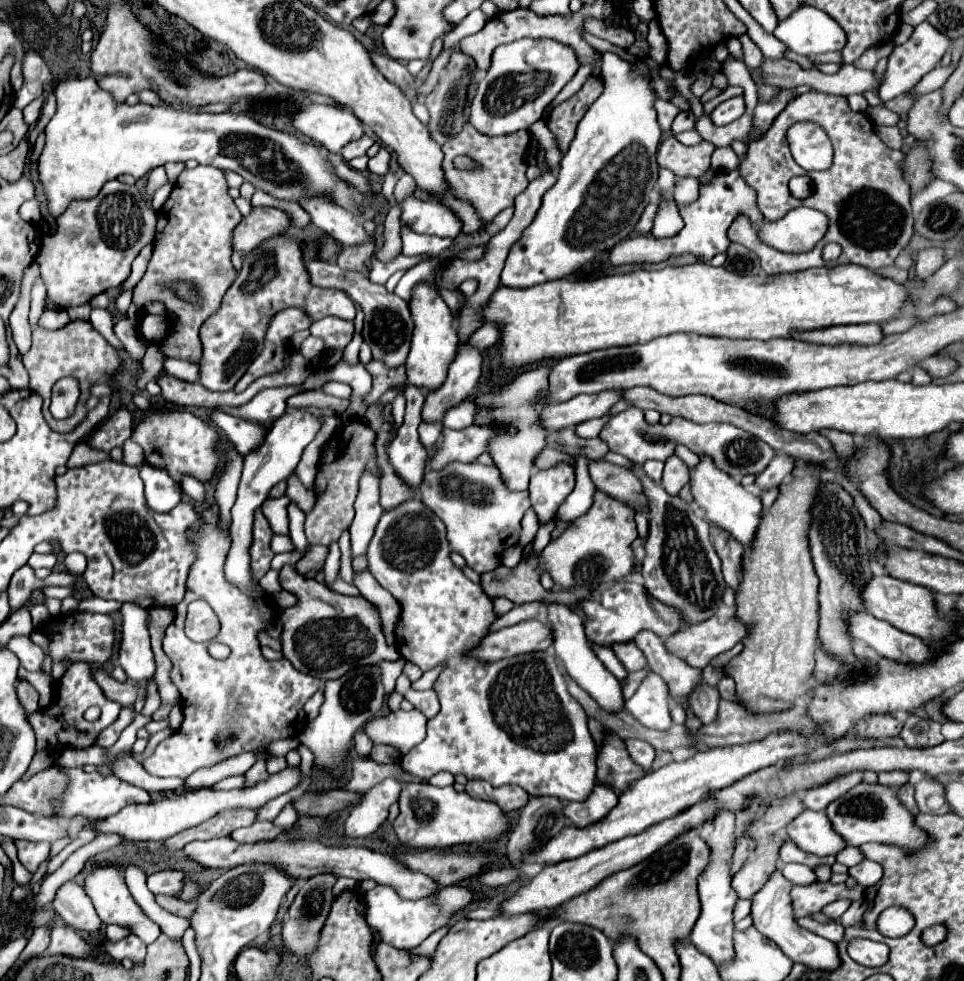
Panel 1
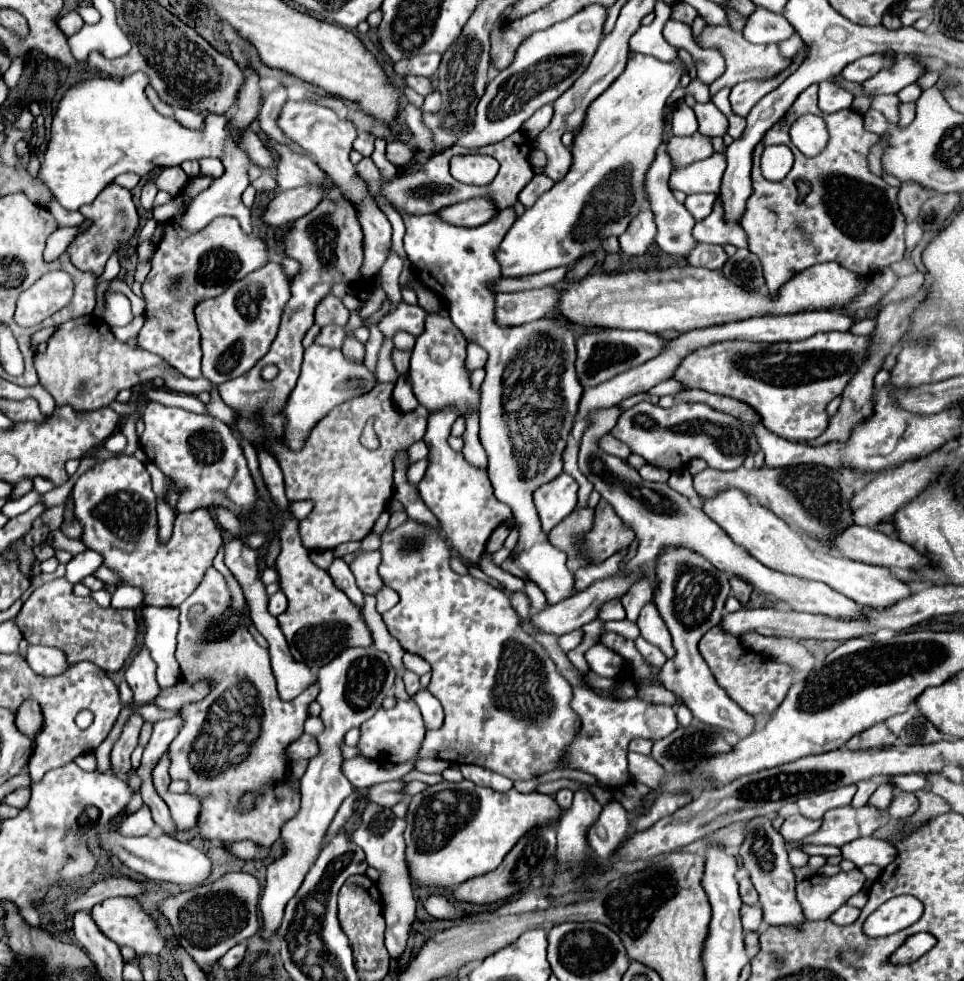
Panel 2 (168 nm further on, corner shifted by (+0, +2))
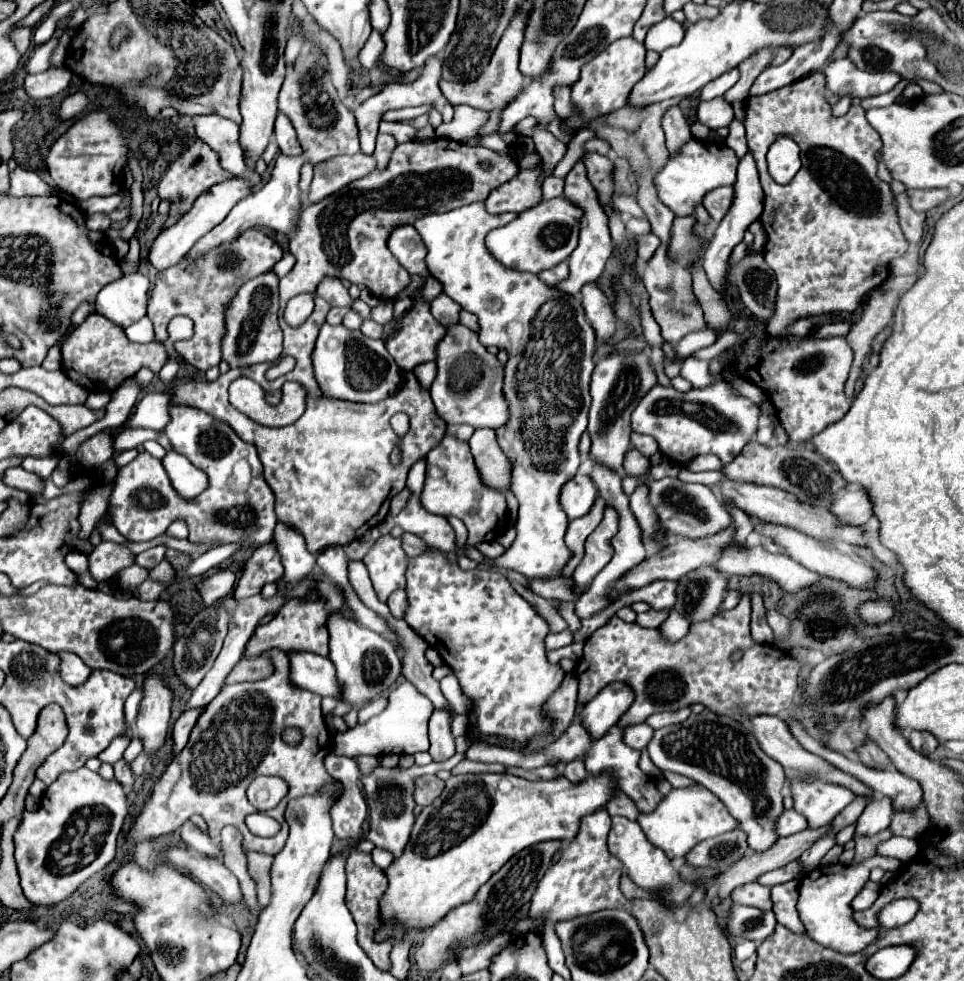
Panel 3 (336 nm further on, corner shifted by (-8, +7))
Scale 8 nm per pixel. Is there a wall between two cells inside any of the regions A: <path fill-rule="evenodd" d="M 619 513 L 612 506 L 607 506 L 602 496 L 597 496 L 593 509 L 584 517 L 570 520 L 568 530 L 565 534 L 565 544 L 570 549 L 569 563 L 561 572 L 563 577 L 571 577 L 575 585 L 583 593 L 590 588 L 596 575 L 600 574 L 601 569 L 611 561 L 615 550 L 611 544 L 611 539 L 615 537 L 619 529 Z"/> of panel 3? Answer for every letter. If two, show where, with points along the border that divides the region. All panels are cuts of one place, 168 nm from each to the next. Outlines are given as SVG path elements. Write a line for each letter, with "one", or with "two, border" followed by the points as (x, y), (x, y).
A: two, border (607, 506), (596, 526), (587, 535), (583, 556), (574, 567), (571, 576)

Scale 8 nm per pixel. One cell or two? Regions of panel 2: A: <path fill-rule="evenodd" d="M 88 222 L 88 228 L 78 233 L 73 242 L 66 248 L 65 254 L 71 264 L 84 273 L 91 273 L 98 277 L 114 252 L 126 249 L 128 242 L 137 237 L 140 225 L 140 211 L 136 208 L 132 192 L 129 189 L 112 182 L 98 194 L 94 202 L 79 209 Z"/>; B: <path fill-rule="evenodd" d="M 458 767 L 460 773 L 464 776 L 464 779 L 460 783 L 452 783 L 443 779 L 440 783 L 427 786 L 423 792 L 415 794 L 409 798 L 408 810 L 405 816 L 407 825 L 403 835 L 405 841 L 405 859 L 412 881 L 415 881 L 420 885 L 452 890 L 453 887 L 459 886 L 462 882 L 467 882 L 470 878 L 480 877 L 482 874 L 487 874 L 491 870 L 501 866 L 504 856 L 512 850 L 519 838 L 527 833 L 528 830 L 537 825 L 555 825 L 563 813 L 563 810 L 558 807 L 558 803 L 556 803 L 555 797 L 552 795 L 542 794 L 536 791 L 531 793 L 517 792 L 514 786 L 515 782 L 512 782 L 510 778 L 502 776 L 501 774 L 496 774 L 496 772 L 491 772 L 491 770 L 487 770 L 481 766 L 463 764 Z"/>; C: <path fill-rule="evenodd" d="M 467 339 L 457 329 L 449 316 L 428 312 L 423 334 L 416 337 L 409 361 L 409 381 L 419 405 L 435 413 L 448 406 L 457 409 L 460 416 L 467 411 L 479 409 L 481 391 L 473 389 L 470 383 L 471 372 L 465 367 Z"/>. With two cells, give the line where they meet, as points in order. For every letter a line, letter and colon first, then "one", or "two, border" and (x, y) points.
A: one
B: two, border (464, 779), (497, 791), (504, 792), (514, 789)
C: one

